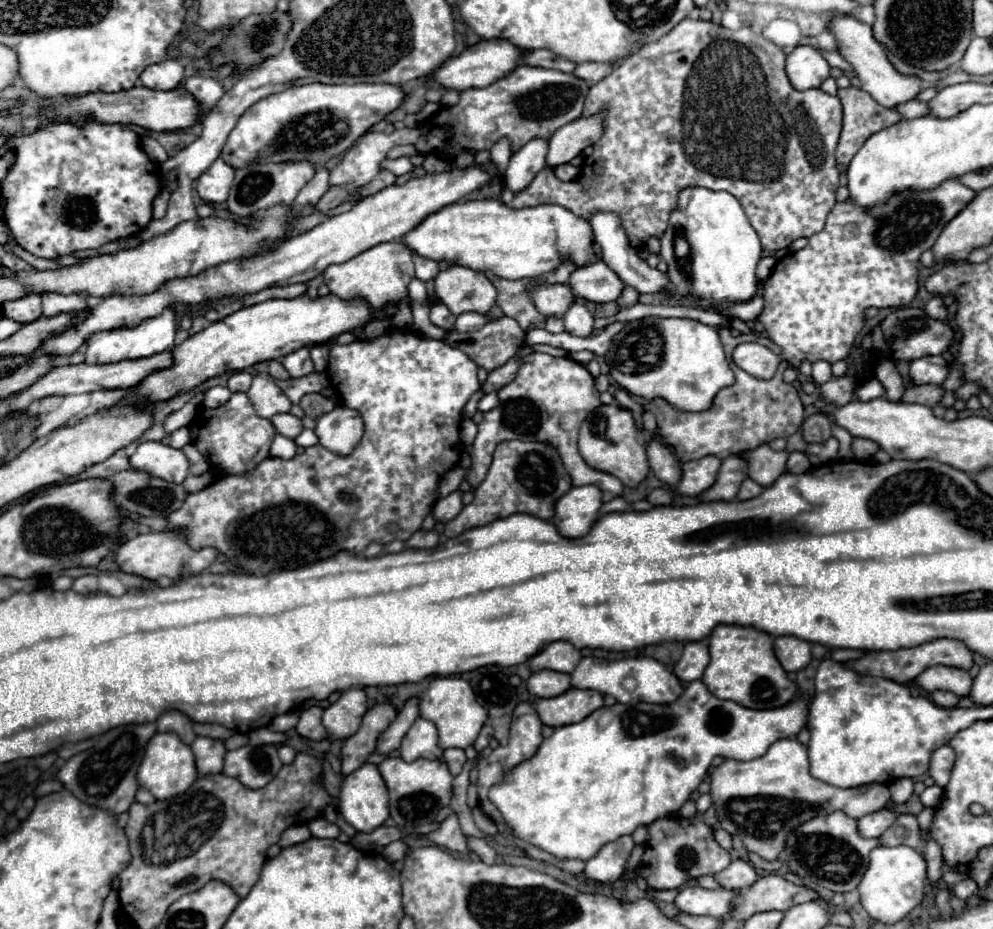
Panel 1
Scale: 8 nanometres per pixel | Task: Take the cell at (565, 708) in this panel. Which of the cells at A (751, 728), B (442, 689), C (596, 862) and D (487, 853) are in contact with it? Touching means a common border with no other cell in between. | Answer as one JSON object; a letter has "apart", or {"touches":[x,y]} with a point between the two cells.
{"A":{"touches":[581,719]},"B":"apart","C":"apart","D":"apart"}

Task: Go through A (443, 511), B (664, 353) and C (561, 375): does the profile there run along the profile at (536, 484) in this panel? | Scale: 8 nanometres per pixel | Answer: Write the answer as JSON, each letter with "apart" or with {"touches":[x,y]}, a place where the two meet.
{"A":{"touches":[454,516]},"B":"apart","C":{"touches":[527,440]}}

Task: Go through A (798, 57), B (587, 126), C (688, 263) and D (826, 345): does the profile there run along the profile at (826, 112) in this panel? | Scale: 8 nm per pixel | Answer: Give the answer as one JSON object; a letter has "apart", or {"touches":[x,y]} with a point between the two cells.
{"A":{"touches":[792,84]},"B":{"touches":[603,124]},"C":{"touches":[721,190]},"D":{"touches":[824,222]}}

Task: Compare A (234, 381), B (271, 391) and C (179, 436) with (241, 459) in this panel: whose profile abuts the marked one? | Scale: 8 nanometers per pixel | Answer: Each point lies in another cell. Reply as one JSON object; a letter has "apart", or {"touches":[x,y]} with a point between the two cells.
{"A":{"touches":[239,391]},"B":{"touches":[254,408]},"C":{"touches":[189,434]}}

